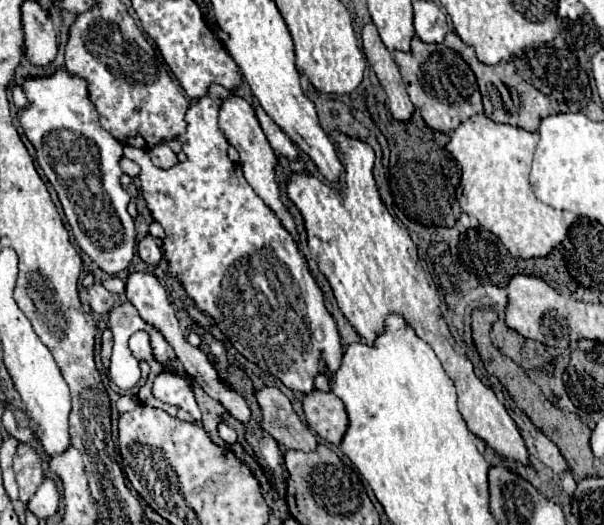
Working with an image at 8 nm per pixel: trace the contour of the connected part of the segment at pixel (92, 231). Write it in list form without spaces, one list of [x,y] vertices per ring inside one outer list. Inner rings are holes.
[[[56,69],[46,77],[26,77],[20,87],[30,107],[18,111],[18,121],[36,149],[38,165],[60,197],[80,249],[102,271],[110,275],[124,271],[134,257],[136,229],[126,211],[130,195],[120,185],[122,169],[118,169],[118,157],[122,157],[122,143],[100,125],[86,79],[66,69]]]

